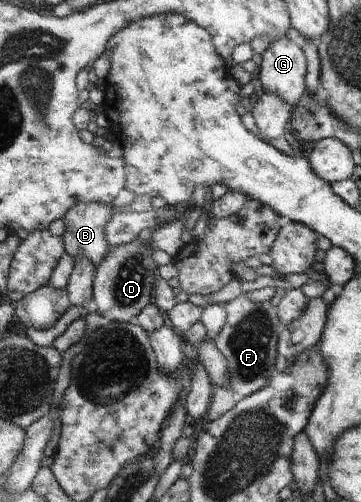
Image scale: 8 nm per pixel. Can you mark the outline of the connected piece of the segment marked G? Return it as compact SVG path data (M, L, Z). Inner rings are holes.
M285 37L270 43L261 55L257 76L264 92L279 96L294 108L308 93L306 52L296 40Z

